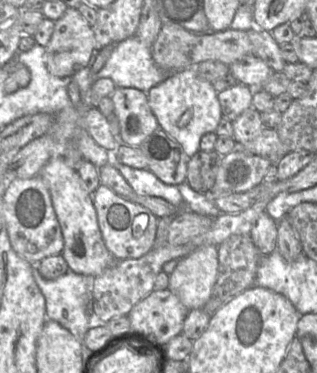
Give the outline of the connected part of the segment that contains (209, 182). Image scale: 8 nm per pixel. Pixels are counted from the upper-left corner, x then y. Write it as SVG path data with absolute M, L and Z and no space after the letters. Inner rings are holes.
M214 150L196 152L188 161L185 183L199 193L210 195L222 157Z

